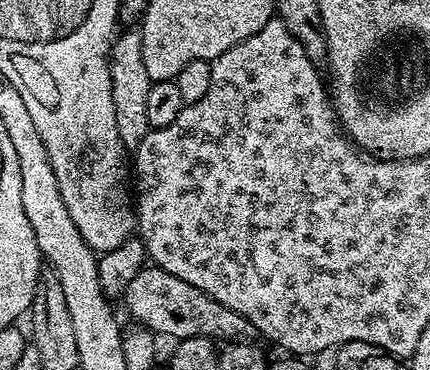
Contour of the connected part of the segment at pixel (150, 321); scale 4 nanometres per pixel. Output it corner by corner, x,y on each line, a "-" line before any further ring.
144,266
140,269
124,290
121,300
127,303
128,314
139,323
136,325
142,326
156,337
172,336
172,341
175,342
198,336
216,342
251,342
257,336
253,322
237,314
237,310
221,306
217,298
197,290
197,286
189,286
189,282
183,281
182,278
176,278
173,274
154,266

